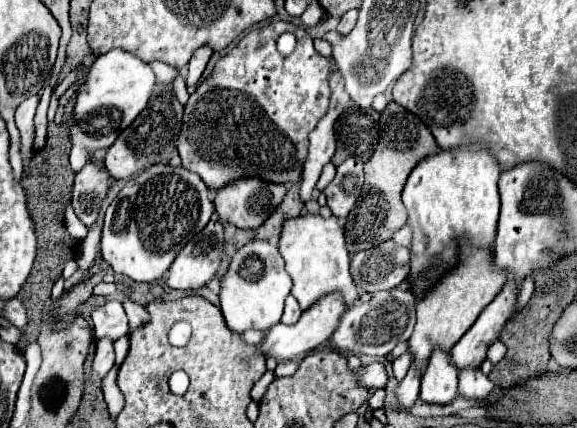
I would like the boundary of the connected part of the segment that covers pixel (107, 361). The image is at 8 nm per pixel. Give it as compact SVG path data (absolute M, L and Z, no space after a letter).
M98 340L96 356L94 356L94 364L92 364L92 370L94 370L92 376L98 386L112 366L114 366L114 340Z

